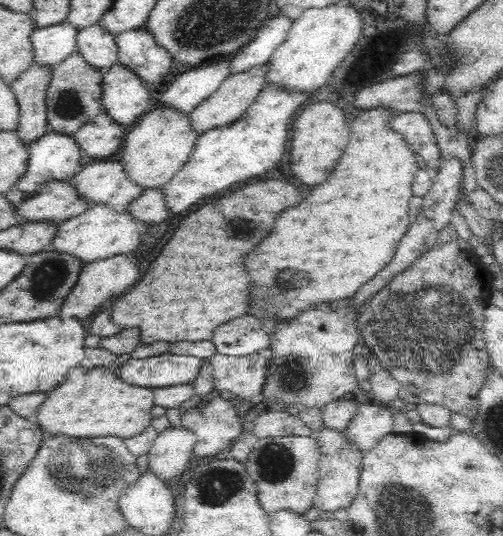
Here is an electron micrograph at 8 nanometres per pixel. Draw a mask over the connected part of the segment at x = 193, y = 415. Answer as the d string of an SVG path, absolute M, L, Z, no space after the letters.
M218 396L211 401L203 399L182 415L182 425L196 433L194 454L208 456L219 453L241 439L240 412L229 400Z

